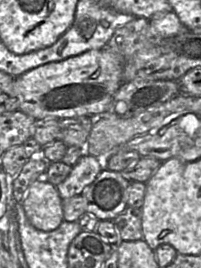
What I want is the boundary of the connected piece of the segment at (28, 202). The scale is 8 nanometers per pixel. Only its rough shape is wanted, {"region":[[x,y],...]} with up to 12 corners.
{"region":[[46,174],[21,201],[30,224],[44,232],[64,221],[62,198]]}

